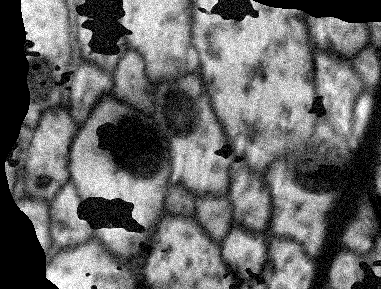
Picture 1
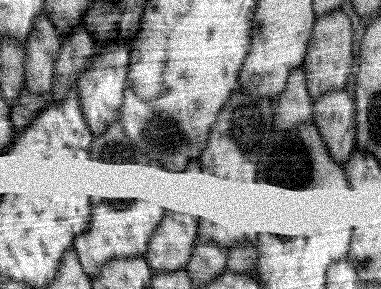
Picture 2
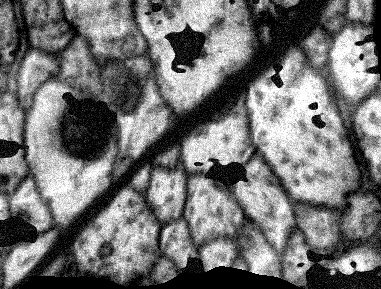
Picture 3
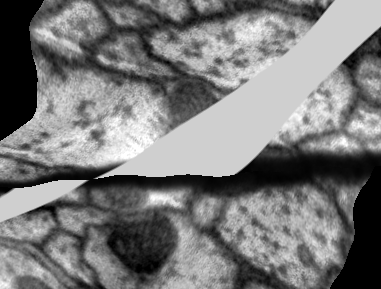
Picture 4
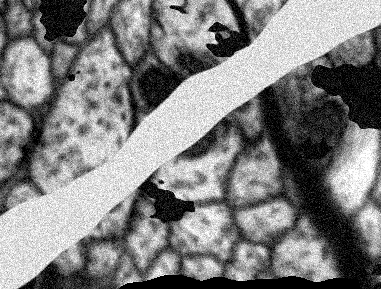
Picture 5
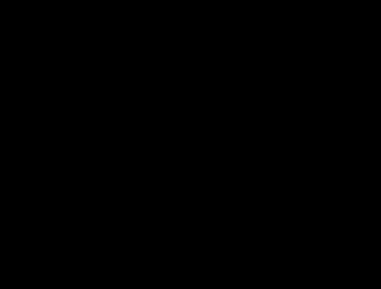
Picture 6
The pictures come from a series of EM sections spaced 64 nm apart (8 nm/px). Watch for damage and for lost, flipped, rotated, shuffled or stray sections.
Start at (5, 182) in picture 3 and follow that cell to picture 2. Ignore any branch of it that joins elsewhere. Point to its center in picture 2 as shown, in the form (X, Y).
(371, 253)

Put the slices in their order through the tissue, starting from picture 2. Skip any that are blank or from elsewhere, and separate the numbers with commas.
2, 5, 1, 3, 4

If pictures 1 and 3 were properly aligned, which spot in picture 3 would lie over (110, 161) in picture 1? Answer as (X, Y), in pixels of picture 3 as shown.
(61, 151)

